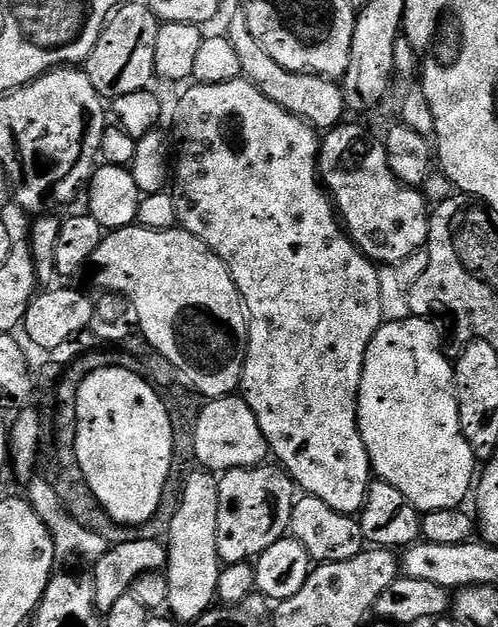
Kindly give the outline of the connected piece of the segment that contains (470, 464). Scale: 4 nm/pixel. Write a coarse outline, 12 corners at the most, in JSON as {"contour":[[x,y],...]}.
{"contour":[[427,317],[365,353],[372,472],[420,513],[477,479],[455,368]]}

